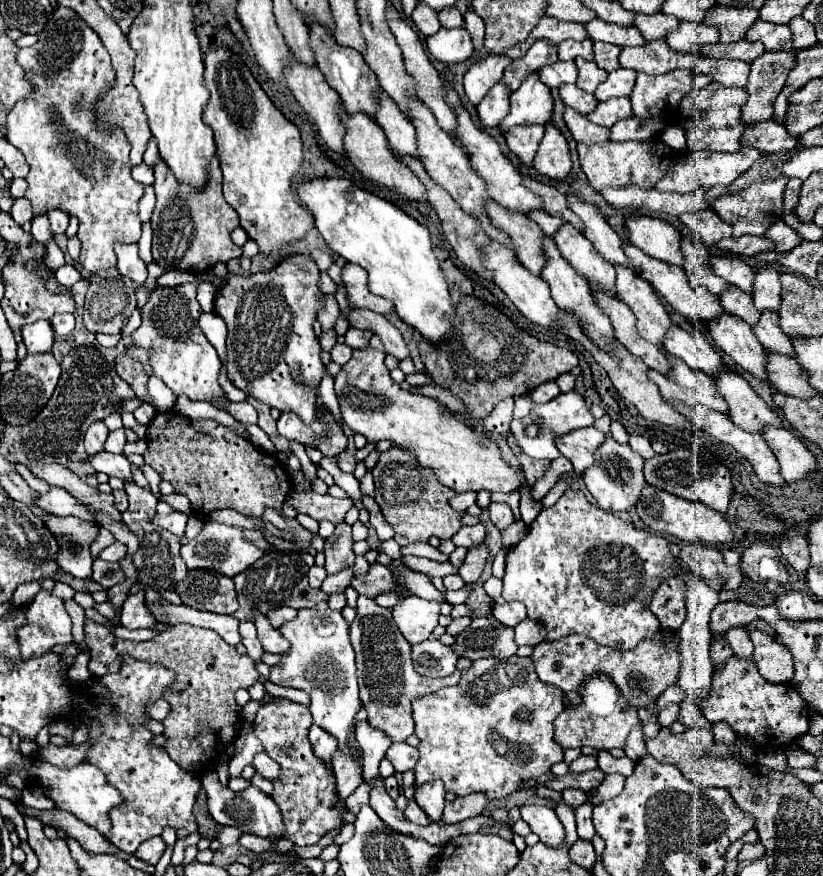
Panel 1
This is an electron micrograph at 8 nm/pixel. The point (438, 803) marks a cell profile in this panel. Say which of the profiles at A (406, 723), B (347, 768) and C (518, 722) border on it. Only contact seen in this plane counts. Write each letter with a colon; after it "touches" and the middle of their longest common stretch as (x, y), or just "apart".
A: apart
B: apart
C: touches (432, 781)

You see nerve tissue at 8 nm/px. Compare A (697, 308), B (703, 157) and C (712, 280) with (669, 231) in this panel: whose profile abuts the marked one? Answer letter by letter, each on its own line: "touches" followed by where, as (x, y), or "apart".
A: touches (650, 255)
B: apart
C: touches (680, 251)

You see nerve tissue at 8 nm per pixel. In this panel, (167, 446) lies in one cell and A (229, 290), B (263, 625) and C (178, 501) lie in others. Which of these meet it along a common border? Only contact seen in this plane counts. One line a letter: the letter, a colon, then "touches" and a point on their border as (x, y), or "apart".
A: apart
B: apart
C: touches (188, 500)

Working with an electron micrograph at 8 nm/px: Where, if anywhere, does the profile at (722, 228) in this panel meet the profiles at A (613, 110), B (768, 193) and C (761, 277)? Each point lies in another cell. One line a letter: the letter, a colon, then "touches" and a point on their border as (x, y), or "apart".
A: apart
B: touches (723, 220)
C: apart

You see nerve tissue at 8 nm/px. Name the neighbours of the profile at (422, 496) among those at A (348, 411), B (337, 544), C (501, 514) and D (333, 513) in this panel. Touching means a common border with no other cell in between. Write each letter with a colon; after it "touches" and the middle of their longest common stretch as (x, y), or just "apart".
A: touches (429, 469)
B: apart
C: apart
D: apart

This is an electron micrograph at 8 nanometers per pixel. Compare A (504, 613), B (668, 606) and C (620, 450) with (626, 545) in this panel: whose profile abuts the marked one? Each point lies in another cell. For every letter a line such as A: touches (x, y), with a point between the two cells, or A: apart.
A: touches (522, 604)
B: touches (652, 597)
C: touches (606, 510)

